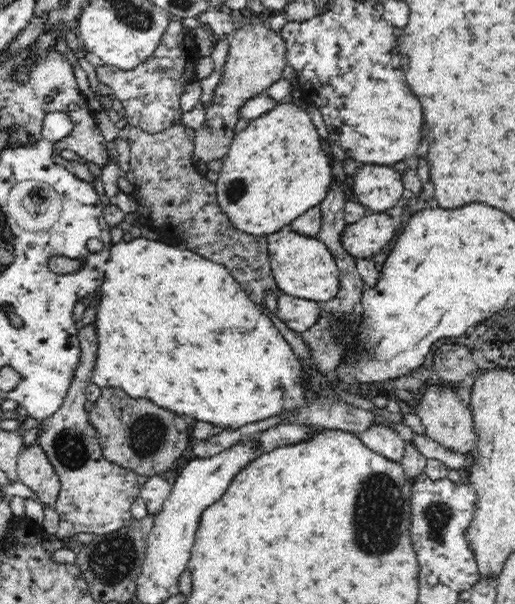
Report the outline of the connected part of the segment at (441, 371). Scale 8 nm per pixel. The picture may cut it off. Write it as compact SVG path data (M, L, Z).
M445 343L433 353L433 368L434 375L437 381L445 384L458 383L467 374L476 372L478 370L476 362L472 358L470 348L458 343Z

